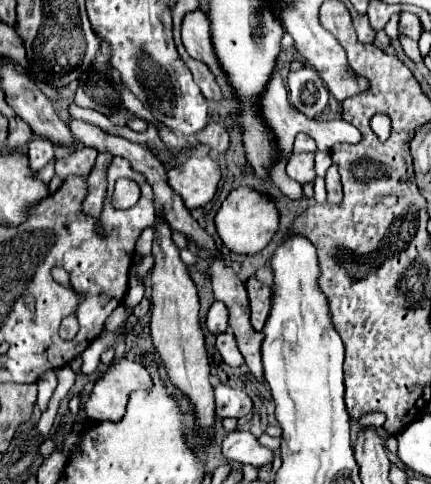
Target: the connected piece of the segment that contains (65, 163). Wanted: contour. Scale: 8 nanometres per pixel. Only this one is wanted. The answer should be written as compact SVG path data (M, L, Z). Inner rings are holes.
M82 147L76 149L72 155L68 155L66 159L56 161L56 171L60 181L64 181L64 177L70 177L72 173L80 173L80 177L86 177L92 169L92 163L96 161L98 151L92 147Z

